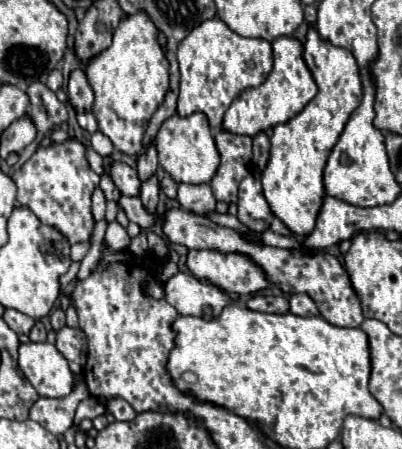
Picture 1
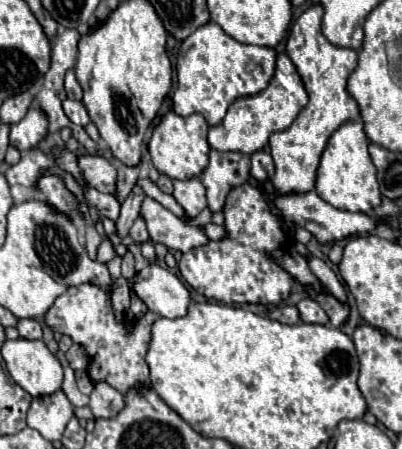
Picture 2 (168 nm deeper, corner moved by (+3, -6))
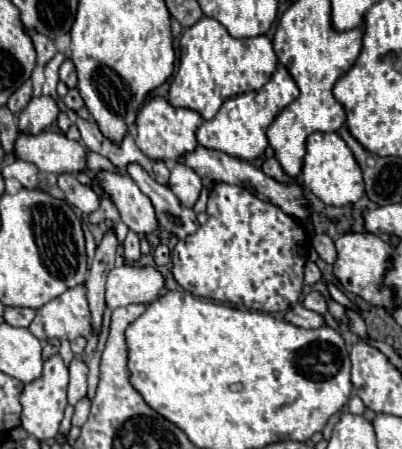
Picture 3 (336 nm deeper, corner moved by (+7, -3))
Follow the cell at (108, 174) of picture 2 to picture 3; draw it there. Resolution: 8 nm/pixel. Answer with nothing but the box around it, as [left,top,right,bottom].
[15,132,87,174]

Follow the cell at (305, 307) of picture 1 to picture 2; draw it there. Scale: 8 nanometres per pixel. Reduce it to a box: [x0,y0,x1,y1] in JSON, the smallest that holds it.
[297,299,329,325]

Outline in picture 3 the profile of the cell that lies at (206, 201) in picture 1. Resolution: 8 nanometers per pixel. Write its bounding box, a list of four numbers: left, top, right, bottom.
[169,162,201,208]

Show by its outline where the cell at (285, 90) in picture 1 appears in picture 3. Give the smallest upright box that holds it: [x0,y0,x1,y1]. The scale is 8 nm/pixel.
[197,64,299,160]

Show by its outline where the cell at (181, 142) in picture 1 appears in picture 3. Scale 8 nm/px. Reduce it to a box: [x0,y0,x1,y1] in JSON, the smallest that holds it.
[137,98,203,162]

